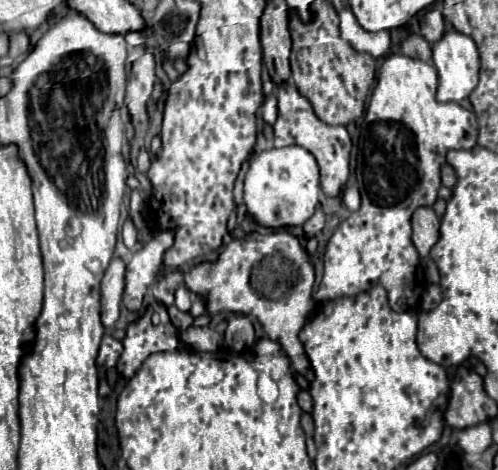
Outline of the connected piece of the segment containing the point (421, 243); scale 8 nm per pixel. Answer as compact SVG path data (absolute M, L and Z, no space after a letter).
M418 208L412 216L412 230L414 230L414 244L420 256L428 256L434 242L438 242L438 224L440 218L432 208Z

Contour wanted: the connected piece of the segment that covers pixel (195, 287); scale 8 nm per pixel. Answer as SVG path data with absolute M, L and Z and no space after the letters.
M250 232L244 238L234 238L230 244L226 244L216 260L204 260L184 272L184 284L190 292L204 298L206 312L210 316L220 312L254 316L262 324L266 336L278 342L288 354L294 370L312 380L308 358L304 354L302 342L298 340L298 332L314 308L314 266L308 252L292 232Z

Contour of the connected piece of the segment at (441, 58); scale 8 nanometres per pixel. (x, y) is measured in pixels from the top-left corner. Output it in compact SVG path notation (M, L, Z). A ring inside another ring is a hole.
M446 30L444 38L436 44L432 44L434 54L434 66L438 70L438 102L462 102L470 96L470 92L478 86L478 74L480 74L480 56L474 40L470 36L464 36L454 30Z

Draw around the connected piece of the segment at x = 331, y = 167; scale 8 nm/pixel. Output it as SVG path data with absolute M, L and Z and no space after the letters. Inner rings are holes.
M292 80L278 84L278 120L274 124L274 146L282 148L288 144L298 144L306 148L318 162L320 166L320 186L326 192L326 196L338 196L342 186L348 180L350 168L348 168L348 158L350 158L350 136L344 126L330 126L318 120L318 116L312 110L312 104L298 92L296 84Z

